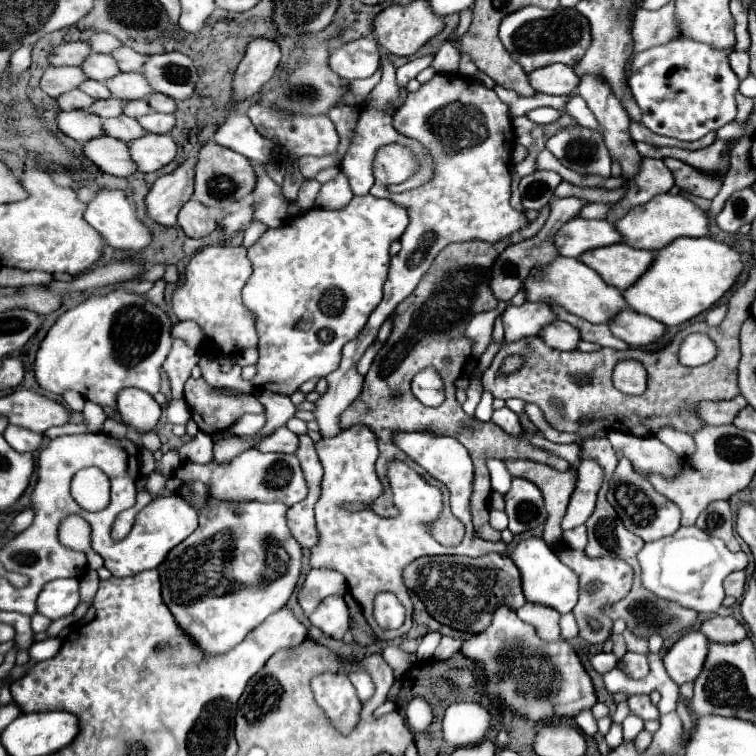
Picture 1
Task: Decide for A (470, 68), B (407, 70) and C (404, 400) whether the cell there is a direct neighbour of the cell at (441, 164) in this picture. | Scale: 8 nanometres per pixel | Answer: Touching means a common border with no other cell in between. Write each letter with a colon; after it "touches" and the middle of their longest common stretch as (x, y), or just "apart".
A: touches (464, 76)
B: touches (404, 99)
C: touches (448, 245)

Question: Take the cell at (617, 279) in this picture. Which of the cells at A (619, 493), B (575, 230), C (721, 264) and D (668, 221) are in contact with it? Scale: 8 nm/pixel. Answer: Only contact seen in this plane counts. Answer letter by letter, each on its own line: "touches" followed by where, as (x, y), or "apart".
A: apart
B: touches (599, 247)
C: touches (641, 274)
D: touches (636, 247)

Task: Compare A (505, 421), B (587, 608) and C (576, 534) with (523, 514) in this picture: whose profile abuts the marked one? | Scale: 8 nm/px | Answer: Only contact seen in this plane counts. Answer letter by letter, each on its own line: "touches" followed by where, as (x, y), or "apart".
A: apart
B: apart
C: apart

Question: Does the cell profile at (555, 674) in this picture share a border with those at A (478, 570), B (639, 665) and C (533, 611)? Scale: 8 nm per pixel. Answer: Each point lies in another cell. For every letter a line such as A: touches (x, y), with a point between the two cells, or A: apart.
A: touches (492, 617)
B: apart
C: touches (535, 629)

